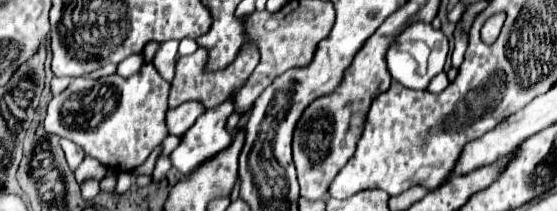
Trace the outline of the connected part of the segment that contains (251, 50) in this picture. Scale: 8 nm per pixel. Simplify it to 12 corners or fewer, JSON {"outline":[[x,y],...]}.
{"outline":[[246,42],[222,70],[206,70],[208,50],[178,58],[168,104],[224,102],[260,60]]}

